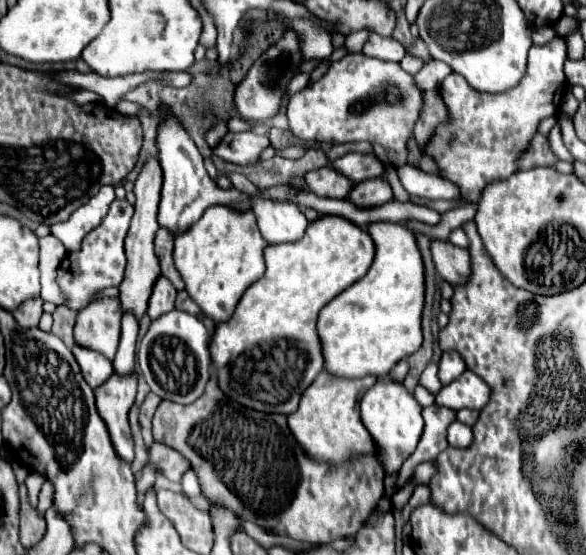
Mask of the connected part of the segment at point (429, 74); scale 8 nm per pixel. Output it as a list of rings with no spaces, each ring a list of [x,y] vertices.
[[[428,61],[418,73],[416,73],[416,81],[418,81],[418,85],[420,85],[420,89],[434,89],[434,87],[438,87],[440,83],[442,83],[442,79],[450,73],[452,69],[446,65],[446,63],[442,63],[442,61]]]

